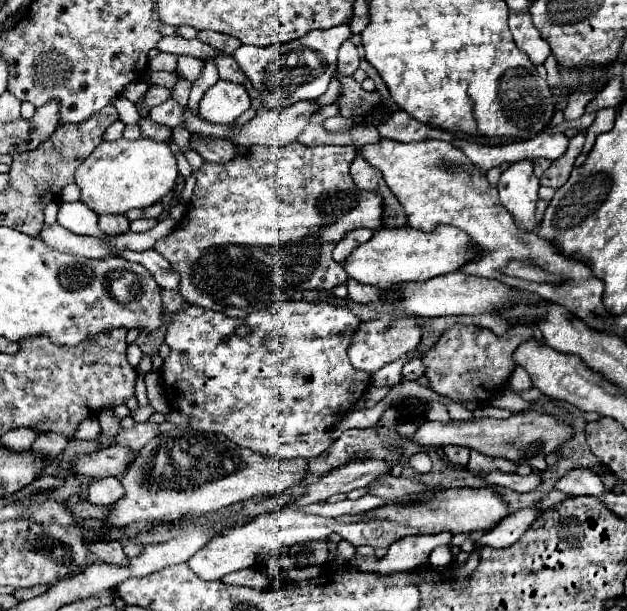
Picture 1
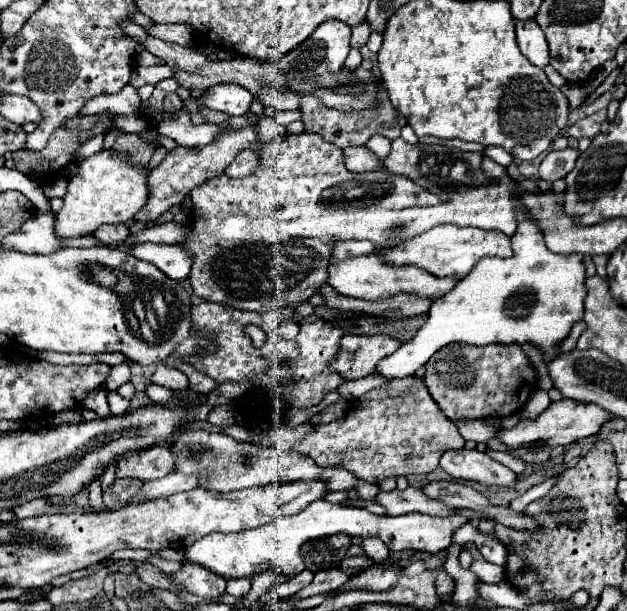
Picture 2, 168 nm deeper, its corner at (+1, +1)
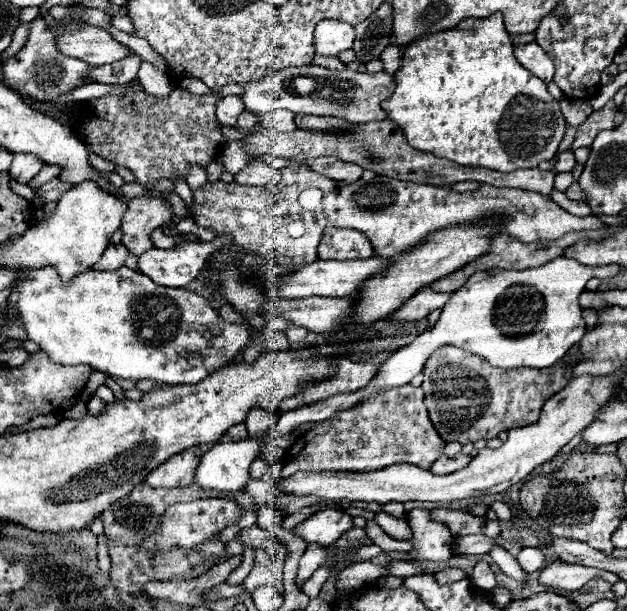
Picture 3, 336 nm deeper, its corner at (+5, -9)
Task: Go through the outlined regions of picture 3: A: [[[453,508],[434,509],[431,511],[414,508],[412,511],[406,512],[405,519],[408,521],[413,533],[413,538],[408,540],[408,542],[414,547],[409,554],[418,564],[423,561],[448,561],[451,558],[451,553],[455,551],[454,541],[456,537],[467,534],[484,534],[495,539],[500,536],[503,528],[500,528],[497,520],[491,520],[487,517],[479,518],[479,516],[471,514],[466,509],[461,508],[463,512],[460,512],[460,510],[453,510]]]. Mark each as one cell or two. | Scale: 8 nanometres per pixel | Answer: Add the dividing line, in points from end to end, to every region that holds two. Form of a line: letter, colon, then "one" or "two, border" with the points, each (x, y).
A: two, border (431, 511), (430, 516), (443, 522), (454, 538)

